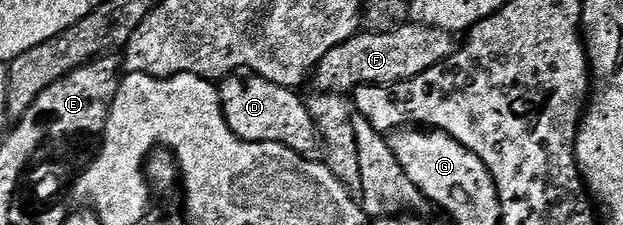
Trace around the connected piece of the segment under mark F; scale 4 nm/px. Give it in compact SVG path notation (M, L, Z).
M415 23L406 24L385 33L357 32L356 36L346 39L346 43L326 51L326 55L318 62L314 70L315 88L322 93L348 95L360 85L395 85L398 81L408 81L412 77L422 75L422 71L430 71L430 67L444 61L454 51L452 41L454 41L453 34L447 33L444 29Z

